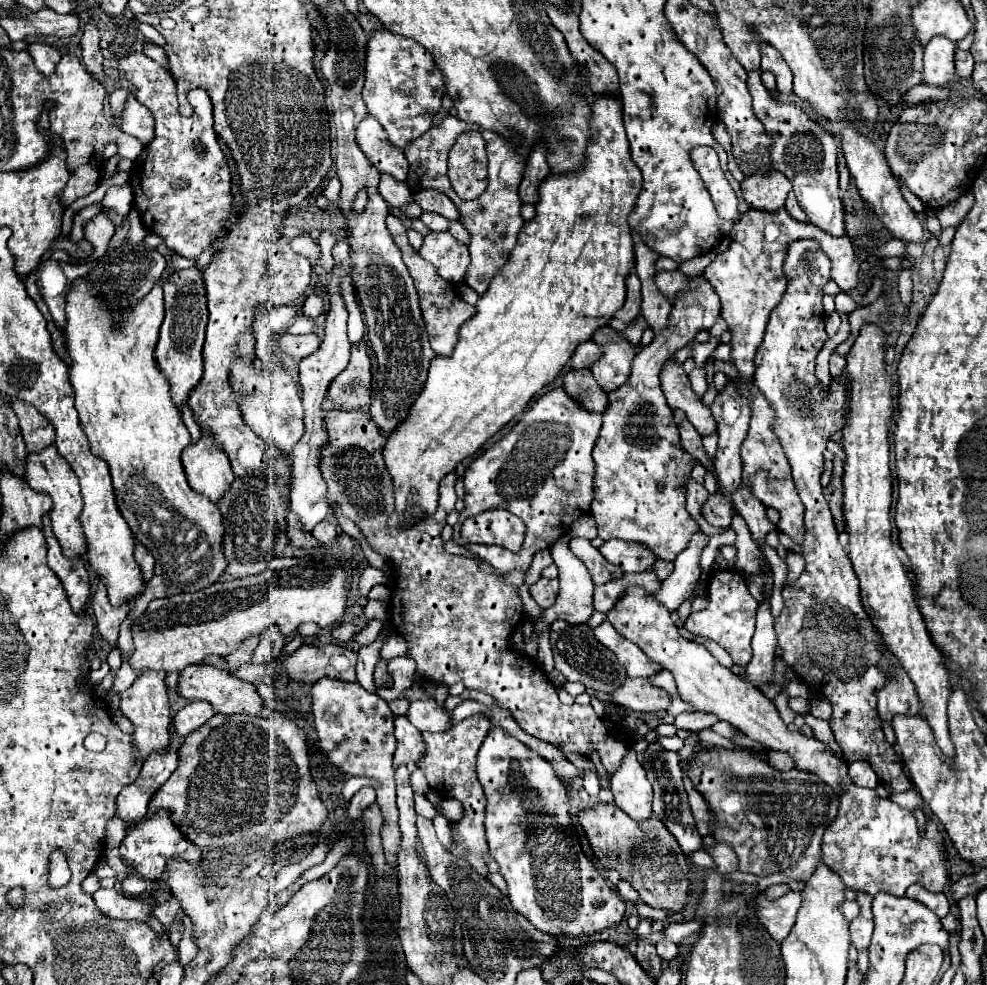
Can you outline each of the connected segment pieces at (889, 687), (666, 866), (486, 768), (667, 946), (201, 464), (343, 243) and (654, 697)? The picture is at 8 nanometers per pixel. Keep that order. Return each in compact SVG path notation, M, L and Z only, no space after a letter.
M880 641L880 651L882 651L880 671L886 675L886 685L880 691L876 691L880 717L892 721L896 713L904 715L922 713L914 685L904 667L900 665L898 657L890 651L890 647L884 641Z
M596 803L590 809L580 811L578 821L598 863L618 871L620 877L638 891L646 905L672 911L684 907L688 893L688 859L660 819L650 817L648 821L638 823L614 803Z
M492 727L478 751L478 781L482 783L488 799L484 825L490 855L498 861L500 875L508 883L508 897L512 907L536 929L550 935L578 937L616 925L624 915L626 903L612 891L612 887L608 887L592 861L582 853L580 841L574 837L570 827L570 803L566 787L558 781L550 763L520 743L516 737L508 735L502 727Z
M672 941L656 943L656 953L658 953L658 957L662 957L664 961L672 961L672 959L678 955L678 945L674 945Z
M202 431L200 439L184 449L182 465L190 487L214 503L234 481L228 455L212 441L212 433L208 431Z
M348 237L335 244L332 255L335 262L350 265L350 241L348 241Z
M626 679L624 685L608 693L608 697L620 707L630 707L630 711L640 713L664 711L670 705L668 693L664 693L664 689L652 687L646 679Z

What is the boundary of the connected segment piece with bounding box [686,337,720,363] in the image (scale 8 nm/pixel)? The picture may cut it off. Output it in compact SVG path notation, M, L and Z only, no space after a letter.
M710 337L710 341L708 343L698 343L698 341L692 341L692 343L688 343L686 347L688 349L692 349L692 353L694 353L694 359L698 359L698 363L702 361L706 361L710 355L712 355L712 351L716 349L716 345L718 345L720 341L716 339L716 337Z

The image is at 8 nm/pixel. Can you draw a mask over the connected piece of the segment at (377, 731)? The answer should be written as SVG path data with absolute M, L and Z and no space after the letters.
M322 677L312 685L312 713L318 733L318 747L326 755L330 765L344 775L368 777L376 781L376 803L380 805L384 817L382 847L386 853L386 861L392 867L392 881L396 881L396 849L400 849L400 829L396 807L396 779L392 765L392 755L396 749L394 715L382 697L368 693L358 683L346 685L344 681L330 677Z

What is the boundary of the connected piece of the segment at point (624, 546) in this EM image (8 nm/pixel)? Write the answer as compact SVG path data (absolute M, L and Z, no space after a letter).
M610 539L600 547L600 553L624 573L648 571L656 561L656 555L650 549L644 549L644 545L636 545L634 541Z

